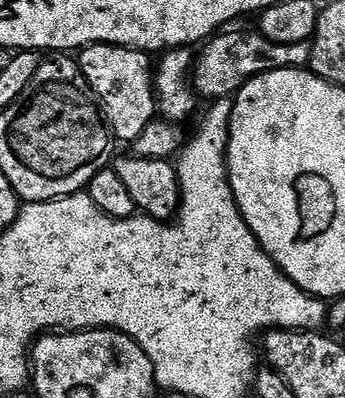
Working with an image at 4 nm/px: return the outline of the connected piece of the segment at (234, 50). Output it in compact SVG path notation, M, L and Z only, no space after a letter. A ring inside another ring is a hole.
M242 31L218 33L201 44L194 60L192 86L203 100L213 101L237 95L238 90L257 75L285 67L305 68L310 61L310 43L280 45L268 41L261 33L245 35Z

